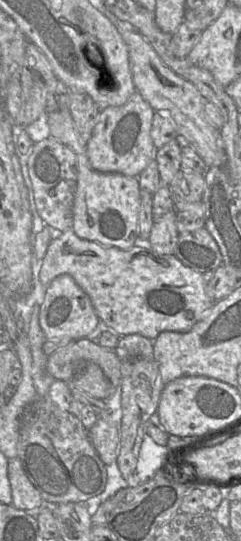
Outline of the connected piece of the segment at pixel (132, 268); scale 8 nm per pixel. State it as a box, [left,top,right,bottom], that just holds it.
[39,228,213,340]

